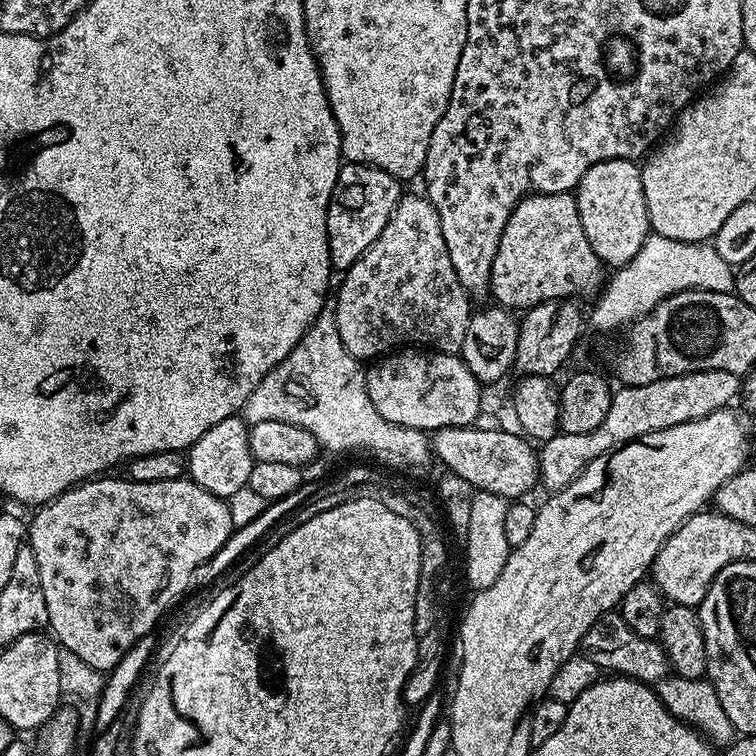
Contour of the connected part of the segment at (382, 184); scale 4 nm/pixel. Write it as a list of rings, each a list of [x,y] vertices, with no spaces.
[[[348,162],[341,167],[326,218],[328,249],[333,269],[347,270],[351,264],[364,257],[364,251],[380,237],[382,230],[386,230],[386,222],[390,222],[402,195],[400,188],[401,181],[370,164]]]

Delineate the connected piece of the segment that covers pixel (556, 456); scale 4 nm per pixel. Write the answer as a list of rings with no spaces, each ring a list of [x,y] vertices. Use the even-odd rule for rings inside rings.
[[[719,368],[655,380],[642,386],[624,386],[621,389],[621,392],[613,391],[610,410],[606,410],[602,426],[586,434],[560,432],[539,445],[538,480],[541,485],[544,483],[549,488],[549,493],[555,494],[568,487],[577,479],[576,475],[587,464],[594,463],[599,456],[607,457],[613,450],[641,438],[651,437],[663,428],[706,418],[706,414],[714,414],[714,410],[729,407],[739,392],[741,395],[742,380],[741,377]]]

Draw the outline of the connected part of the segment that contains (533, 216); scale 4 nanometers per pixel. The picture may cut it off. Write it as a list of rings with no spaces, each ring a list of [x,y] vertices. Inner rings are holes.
[[[572,192],[530,194],[521,200],[506,222],[506,230],[498,242],[498,254],[494,254],[488,288],[497,305],[509,310],[527,310],[535,304],[545,304],[547,300],[575,297],[576,288],[586,287],[599,268],[602,268],[602,261],[594,254],[582,230],[575,195]]]

